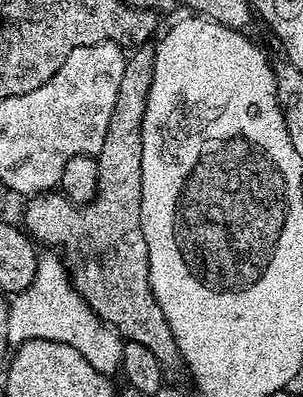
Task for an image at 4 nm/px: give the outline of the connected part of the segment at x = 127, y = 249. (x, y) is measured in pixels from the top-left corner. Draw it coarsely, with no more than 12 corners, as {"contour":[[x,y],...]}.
{"contour":[[148,44],[125,57],[98,188],[29,197],[22,226],[62,255],[103,325],[172,372],[142,236]]}

